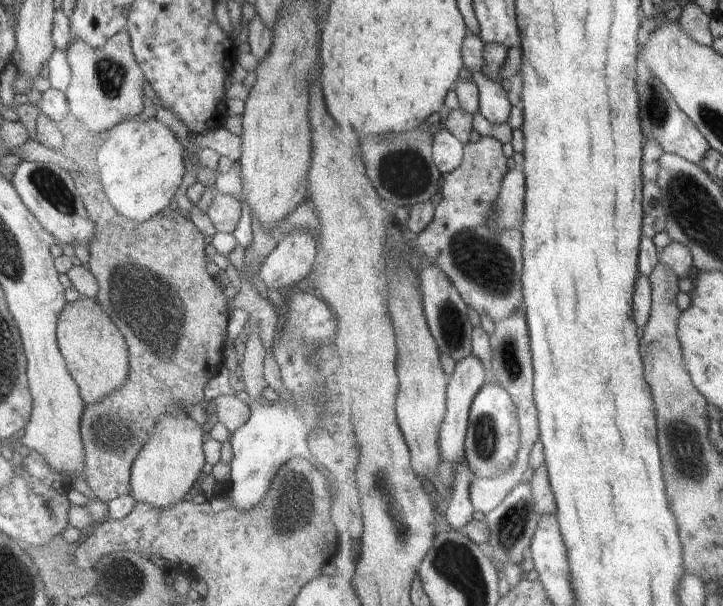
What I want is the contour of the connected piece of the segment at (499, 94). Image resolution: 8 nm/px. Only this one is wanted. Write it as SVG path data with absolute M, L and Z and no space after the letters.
M483 71L473 72L472 77L481 94L481 113L494 126L502 126L512 118L512 102L508 98L508 91L504 90L502 80L491 78Z

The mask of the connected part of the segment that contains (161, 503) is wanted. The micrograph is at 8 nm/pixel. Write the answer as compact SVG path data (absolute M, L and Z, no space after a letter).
M162 416L158 418L154 432L132 463L130 491L134 502L142 502L156 508L168 508L182 502L194 487L205 464L203 446L207 432L188 416Z

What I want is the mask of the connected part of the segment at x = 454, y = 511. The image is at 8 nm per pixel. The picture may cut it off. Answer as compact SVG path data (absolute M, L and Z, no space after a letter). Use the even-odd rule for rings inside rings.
M462 462L456 466L456 476L452 477L452 496L450 497L447 519L454 530L466 534L468 524L474 520L476 509L472 504L472 473L470 466ZM471 471L471 472L470 472Z

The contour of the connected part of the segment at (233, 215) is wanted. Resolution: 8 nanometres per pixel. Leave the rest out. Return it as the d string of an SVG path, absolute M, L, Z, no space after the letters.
M218 193L205 212L218 233L233 233L240 220L242 204L234 196Z

